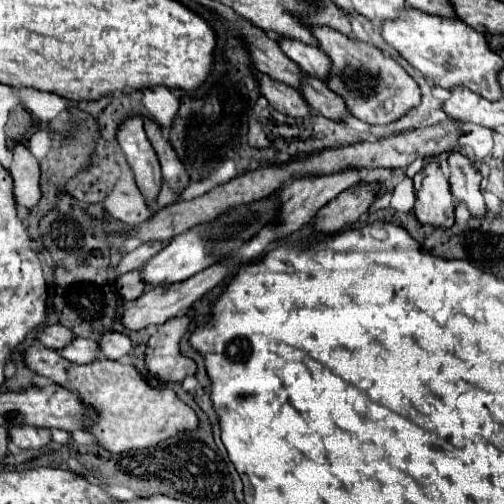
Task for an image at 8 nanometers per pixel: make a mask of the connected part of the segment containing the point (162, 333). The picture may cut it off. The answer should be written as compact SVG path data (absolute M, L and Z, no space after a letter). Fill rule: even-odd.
M178 316L172 318L168 322L164 322L156 334L150 336L148 340L148 348L146 348L146 366L148 370L158 376L164 382L182 382L186 378L186 374L194 374L196 372L196 362L192 358L186 358L184 354L180 354L180 340L182 336L188 332L190 326L190 316Z

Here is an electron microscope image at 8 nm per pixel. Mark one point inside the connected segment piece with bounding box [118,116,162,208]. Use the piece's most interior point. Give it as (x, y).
(142, 160)

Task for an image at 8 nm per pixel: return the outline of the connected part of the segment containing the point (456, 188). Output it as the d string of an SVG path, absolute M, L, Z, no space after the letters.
M452 152L448 156L448 168L452 172L450 190L454 200L464 202L474 218L484 218L486 206L480 192L480 174L472 168L472 162L462 154Z

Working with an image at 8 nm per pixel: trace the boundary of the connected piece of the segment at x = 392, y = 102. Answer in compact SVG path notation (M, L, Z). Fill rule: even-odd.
M312 28L312 34L316 34L320 48L332 60L332 74L328 78L330 90L346 100L352 116L358 120L368 124L390 124L420 104L420 86L416 80L390 56L382 56L382 52L372 44L348 40L332 28Z

